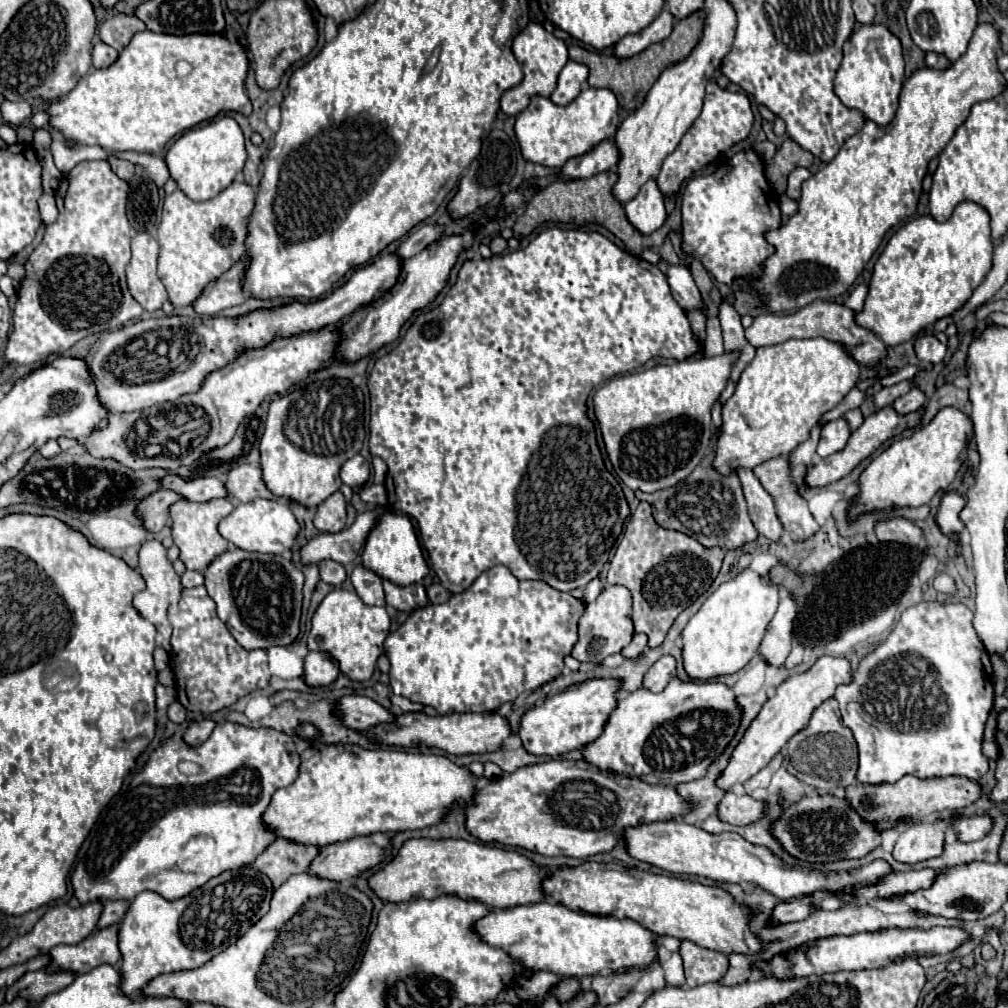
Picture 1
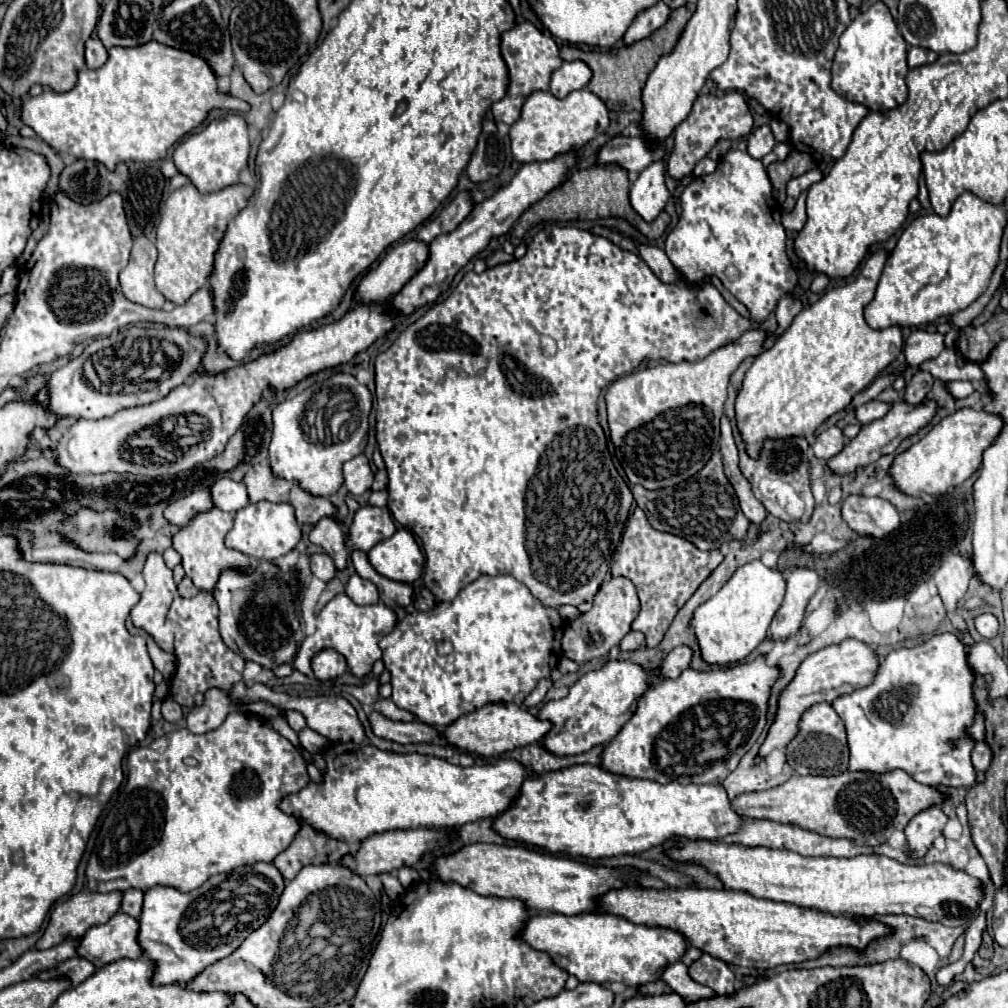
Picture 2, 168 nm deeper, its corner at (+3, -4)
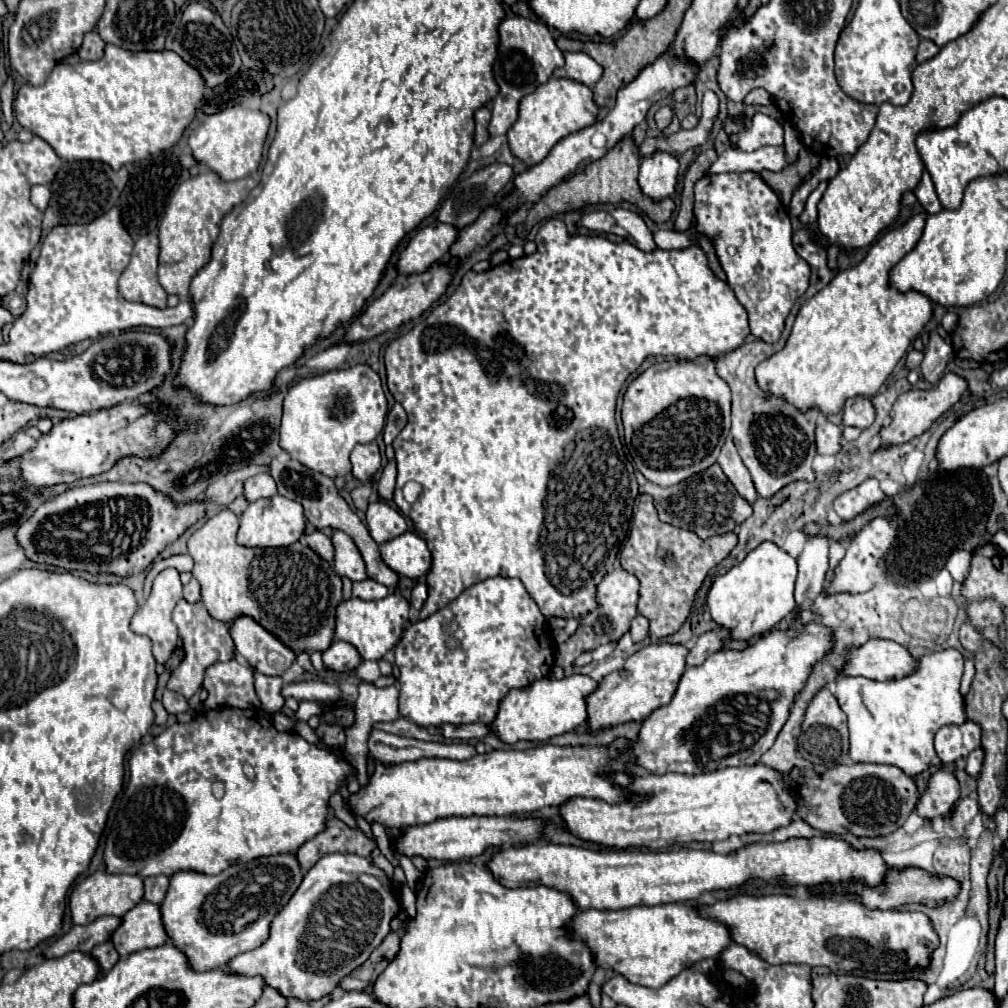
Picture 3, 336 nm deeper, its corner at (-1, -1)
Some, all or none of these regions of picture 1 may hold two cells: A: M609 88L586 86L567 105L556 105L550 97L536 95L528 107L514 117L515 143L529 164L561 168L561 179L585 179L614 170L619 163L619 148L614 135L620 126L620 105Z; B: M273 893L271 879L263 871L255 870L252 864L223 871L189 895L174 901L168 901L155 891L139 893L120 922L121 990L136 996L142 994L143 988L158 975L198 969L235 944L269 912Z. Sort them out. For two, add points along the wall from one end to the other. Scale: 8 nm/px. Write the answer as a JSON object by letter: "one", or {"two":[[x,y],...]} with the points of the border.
{"A":{"two":[[613,138],[607,138],[598,142],[583,154],[572,156],[562,168]]},"B":"one"}

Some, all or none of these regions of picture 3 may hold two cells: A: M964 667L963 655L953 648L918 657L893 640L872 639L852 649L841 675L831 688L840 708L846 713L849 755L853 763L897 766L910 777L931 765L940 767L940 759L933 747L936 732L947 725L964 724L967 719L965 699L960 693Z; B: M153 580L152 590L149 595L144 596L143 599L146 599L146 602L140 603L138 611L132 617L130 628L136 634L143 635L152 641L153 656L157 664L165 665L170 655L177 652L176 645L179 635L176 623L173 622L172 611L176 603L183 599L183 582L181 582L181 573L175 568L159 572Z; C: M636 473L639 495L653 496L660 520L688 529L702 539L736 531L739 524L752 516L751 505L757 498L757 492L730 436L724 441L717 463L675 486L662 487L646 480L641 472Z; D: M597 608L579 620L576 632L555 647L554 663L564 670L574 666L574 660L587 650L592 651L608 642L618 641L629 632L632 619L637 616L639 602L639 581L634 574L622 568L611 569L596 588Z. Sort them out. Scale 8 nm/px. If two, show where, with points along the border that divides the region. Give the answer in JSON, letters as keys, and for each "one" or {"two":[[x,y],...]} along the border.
{"A":{"two":[[919,657],[917,668],[909,675],[901,678],[876,680],[861,675],[841,675]]},"B":"one","C":{"two":[[717,462],[731,485],[750,505]]},"D":"one"}

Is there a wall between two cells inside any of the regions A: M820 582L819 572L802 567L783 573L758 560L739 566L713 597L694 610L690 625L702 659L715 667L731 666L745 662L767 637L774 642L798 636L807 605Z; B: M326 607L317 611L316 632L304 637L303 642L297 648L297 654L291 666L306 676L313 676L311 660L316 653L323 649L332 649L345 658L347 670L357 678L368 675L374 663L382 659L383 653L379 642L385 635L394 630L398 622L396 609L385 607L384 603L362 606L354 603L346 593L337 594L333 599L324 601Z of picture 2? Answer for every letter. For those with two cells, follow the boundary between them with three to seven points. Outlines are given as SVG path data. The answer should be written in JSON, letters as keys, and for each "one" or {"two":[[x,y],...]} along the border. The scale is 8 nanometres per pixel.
{"A":{"two":[[784,573],[784,596],[771,619],[768,627],[768,636]]},"B":"one"}

